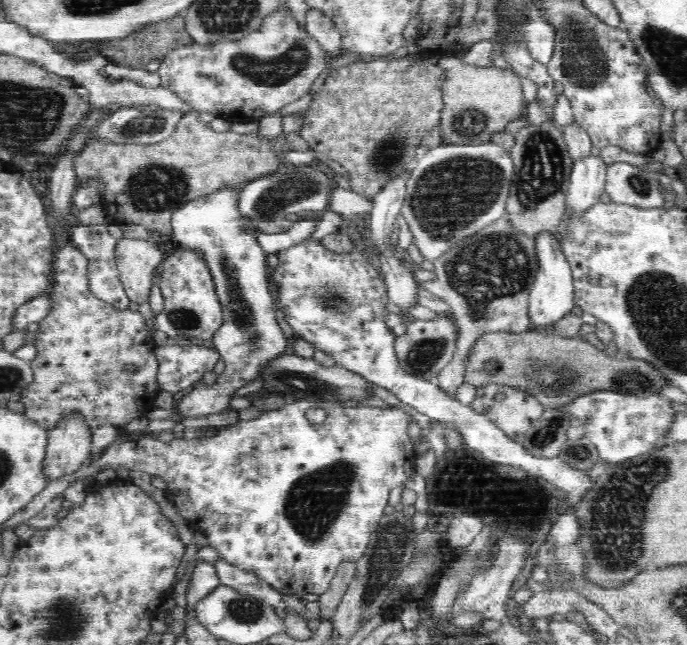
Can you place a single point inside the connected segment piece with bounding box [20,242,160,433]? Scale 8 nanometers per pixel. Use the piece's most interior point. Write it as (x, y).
(91, 357)

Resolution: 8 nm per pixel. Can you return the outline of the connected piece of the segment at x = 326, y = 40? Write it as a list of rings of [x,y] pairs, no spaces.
[[[309,8],[305,19],[305,29],[314,36],[326,53],[334,55],[342,50],[339,30],[320,9]]]

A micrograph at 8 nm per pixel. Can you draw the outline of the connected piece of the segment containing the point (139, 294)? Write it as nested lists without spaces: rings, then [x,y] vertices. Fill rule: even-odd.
[[[122,238],[115,250],[115,260],[123,289],[132,302],[148,301],[152,284],[158,281],[154,270],[161,269],[165,254],[154,240]]]

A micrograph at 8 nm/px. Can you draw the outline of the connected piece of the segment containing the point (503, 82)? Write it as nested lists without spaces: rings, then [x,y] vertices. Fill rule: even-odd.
[[[446,55],[438,64],[446,71],[447,78],[442,86],[443,106],[441,108],[440,129],[446,143],[480,143],[490,141],[490,135],[504,130],[508,122],[520,119],[526,111],[527,103],[522,95],[522,84],[514,71],[498,67],[472,66],[462,62],[459,56]]]

